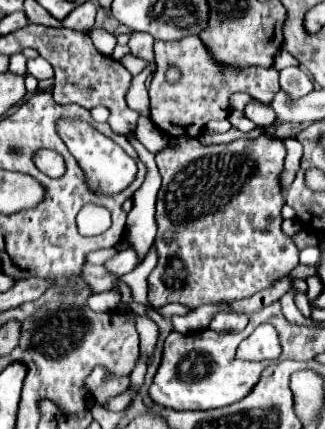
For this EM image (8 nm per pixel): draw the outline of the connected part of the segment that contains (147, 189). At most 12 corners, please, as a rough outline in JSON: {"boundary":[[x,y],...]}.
{"boundary":[[135,138],[128,140],[146,164],[146,180],[134,192],[126,240],[142,260],[156,238],[154,204],[160,174],[150,154]]}

